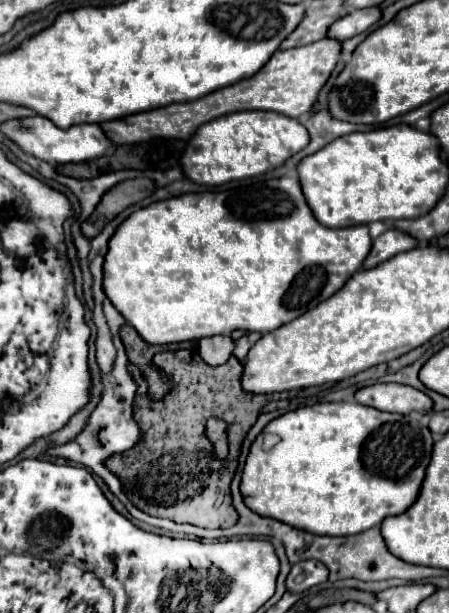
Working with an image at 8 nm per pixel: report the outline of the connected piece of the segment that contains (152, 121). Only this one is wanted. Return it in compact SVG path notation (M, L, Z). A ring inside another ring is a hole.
M323 38L319 42L291 48L291 50L279 50L271 56L271 60L253 76L247 80L241 80L237 84L231 84L227 88L215 90L199 100L185 102L185 104L171 104L165 108L157 108L143 114L133 114L121 120L113 120L109 124L103 124L105 134L119 146L119 144L133 144L133 142L145 142L151 138L181 138L189 140L189 136L195 134L195 130L211 122L223 114L231 114L243 110L270 110L281 112L291 118L301 118L313 110L313 104L329 80L331 72L335 70L341 56L341 42L333 38Z

